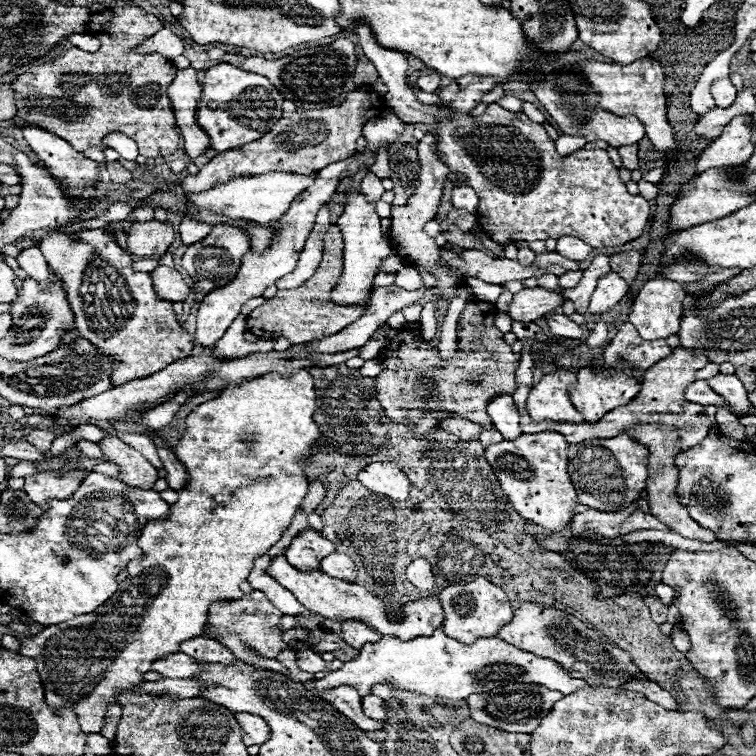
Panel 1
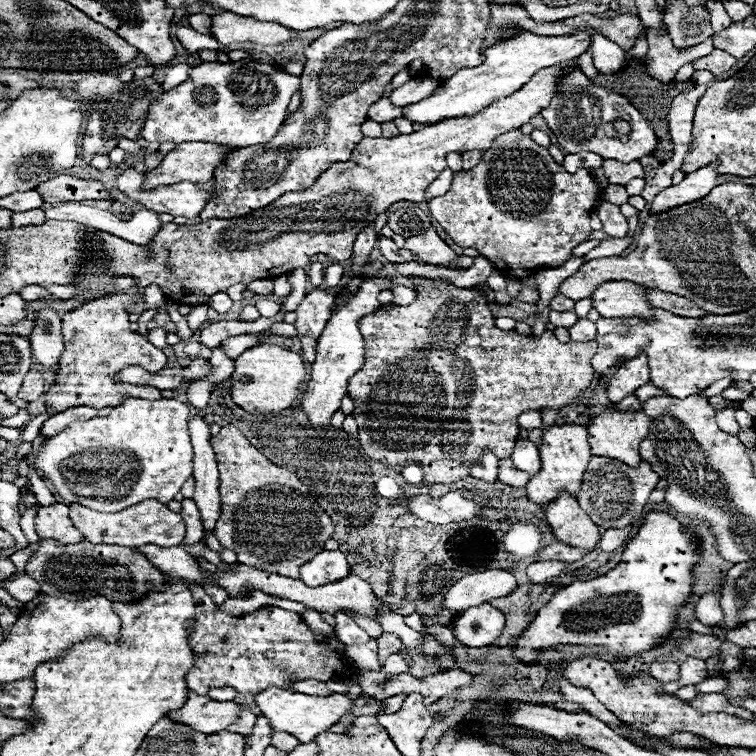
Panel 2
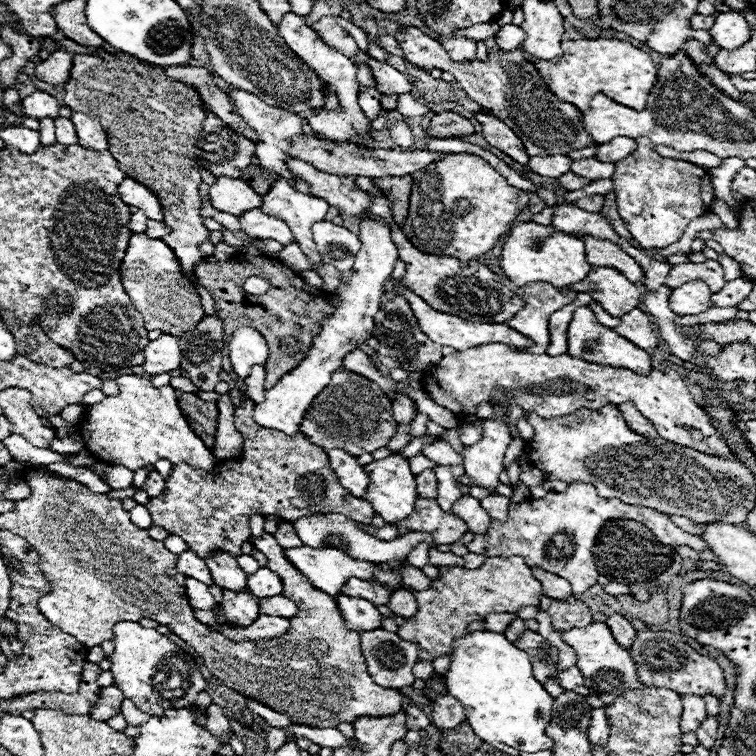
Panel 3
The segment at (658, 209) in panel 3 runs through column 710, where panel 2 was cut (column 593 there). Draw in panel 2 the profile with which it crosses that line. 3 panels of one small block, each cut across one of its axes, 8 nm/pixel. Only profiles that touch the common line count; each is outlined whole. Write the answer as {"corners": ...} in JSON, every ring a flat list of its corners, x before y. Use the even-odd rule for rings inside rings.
{"corners":[[512,130,494,140,492,148,484,152,478,166,468,172,454,172,450,190,444,196,428,200,428,208,434,220,458,246,476,248,480,256,488,258,496,270,520,270,506,274,510,278,522,280,542,268,560,268,572,258,572,250,586,242,592,234,590,214,598,198,600,190,588,170,580,168,576,174,568,174,552,160,546,148,532,142,532,138,524,136,520,130]]}

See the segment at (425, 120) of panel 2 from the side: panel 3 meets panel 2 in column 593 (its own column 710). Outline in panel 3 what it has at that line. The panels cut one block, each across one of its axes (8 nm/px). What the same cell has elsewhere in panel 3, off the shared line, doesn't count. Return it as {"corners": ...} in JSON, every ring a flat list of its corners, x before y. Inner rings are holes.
{"corners":[[720,12,708,32,720,50,736,50,750,40,750,26,736,12]]}

